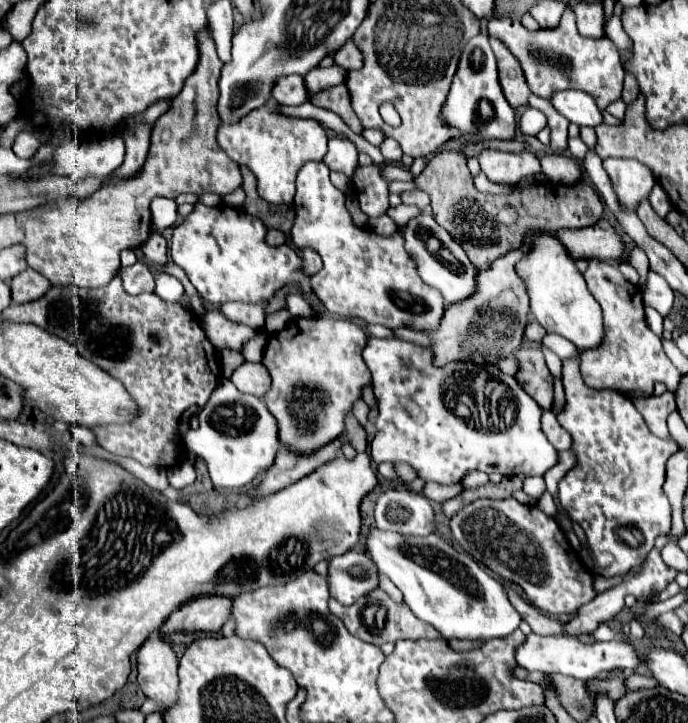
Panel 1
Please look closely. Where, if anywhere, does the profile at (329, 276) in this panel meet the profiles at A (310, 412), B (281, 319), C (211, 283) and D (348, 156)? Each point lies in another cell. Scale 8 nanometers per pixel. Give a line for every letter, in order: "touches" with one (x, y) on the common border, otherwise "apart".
A: touches (343, 317)
B: apart
C: touches (310, 284)
D: touches (327, 165)

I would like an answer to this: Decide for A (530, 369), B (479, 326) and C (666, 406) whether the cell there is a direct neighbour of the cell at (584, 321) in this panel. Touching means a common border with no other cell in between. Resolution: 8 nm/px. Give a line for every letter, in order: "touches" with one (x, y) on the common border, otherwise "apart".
A: apart
B: touches (523, 278)
C: apart

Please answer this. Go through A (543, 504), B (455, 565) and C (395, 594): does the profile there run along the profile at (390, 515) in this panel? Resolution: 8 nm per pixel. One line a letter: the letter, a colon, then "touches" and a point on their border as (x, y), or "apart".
A: apart
B: touches (402, 534)
C: apart

